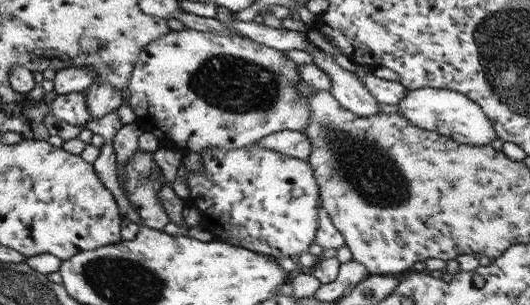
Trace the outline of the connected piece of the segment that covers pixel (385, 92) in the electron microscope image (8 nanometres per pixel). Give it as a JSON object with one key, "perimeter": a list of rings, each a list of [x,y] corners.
{"perimeter":[[[358,64],[354,74],[380,104],[396,106],[406,96],[406,92],[408,92],[408,89],[398,81],[384,80],[376,77],[369,67]]]}

